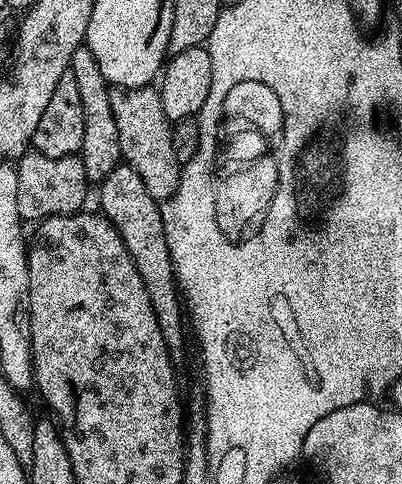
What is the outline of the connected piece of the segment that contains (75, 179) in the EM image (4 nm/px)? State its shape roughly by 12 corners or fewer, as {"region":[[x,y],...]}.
{"region":[[25,151],[16,164],[21,221],[70,216],[90,181],[79,155]]}

